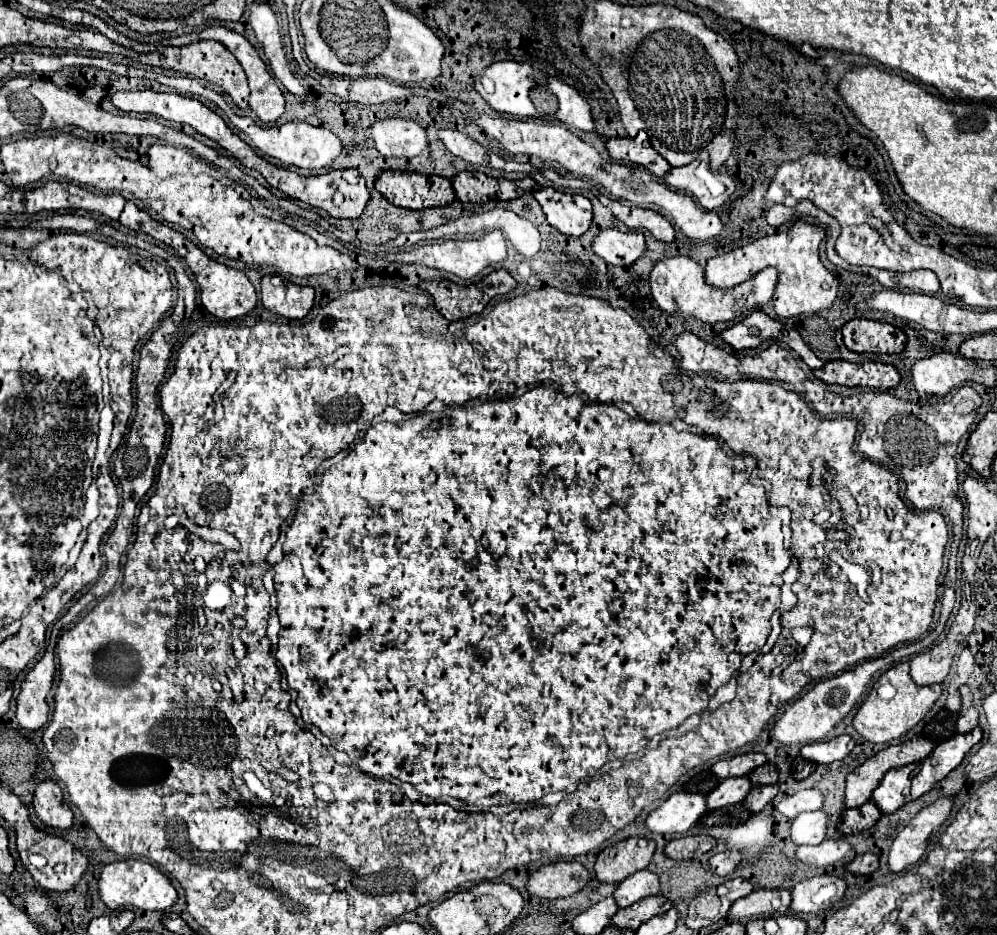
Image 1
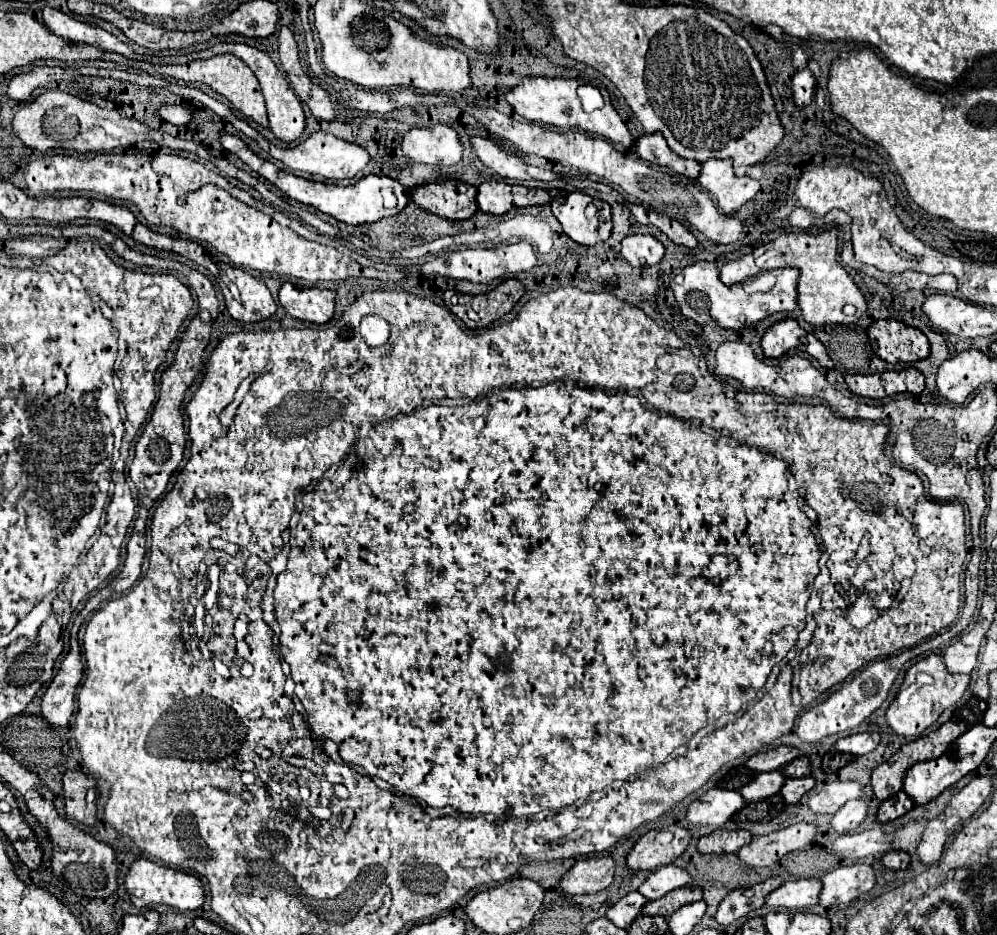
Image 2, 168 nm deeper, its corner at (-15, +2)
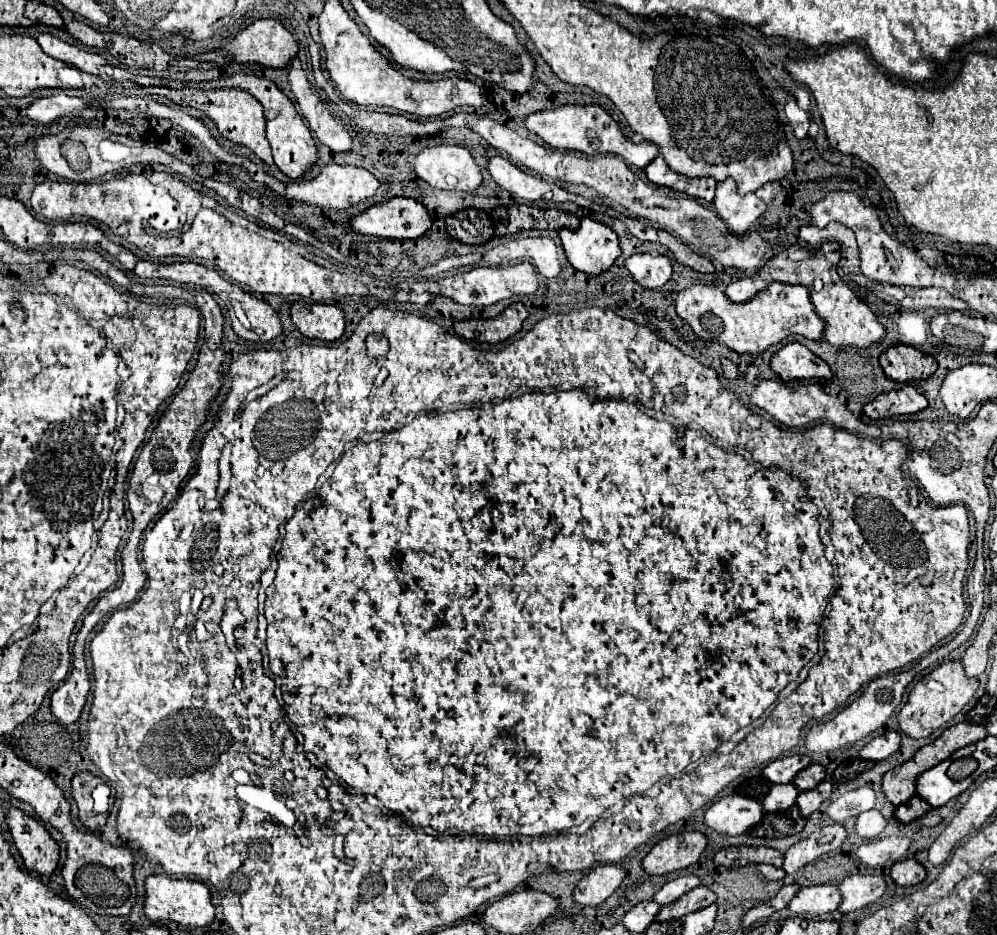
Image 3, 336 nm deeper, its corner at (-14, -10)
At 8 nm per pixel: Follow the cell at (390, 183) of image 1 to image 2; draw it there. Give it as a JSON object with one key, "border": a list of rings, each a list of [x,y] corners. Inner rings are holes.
{"border":[[[443,180],[411,188],[409,200],[431,214],[449,220],[465,220],[477,212],[475,194],[477,188],[471,184],[461,180]]]}

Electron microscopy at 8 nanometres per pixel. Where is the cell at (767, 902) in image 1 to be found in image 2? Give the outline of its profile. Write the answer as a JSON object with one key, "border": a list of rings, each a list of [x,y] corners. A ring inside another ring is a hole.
{"border":[[[809,878],[809,880],[793,880],[779,886],[779,890],[773,890],[765,898],[765,906],[773,910],[805,910],[809,906],[817,904],[821,890],[821,880]]]}

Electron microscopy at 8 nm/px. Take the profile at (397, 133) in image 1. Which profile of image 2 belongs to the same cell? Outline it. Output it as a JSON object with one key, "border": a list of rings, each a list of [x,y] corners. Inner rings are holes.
{"border":[[[447,124],[431,128],[411,128],[401,140],[401,150],[413,162],[451,166],[461,160],[461,142],[457,132]]]}

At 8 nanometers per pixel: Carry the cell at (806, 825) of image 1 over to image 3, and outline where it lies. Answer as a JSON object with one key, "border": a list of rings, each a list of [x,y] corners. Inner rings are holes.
{"border":[[[878,810],[862,812],[856,820],[856,832],[862,838],[876,838],[886,828],[886,818]]]}

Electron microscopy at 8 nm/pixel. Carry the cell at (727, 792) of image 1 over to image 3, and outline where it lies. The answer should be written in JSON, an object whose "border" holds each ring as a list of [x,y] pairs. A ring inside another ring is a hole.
{"border":[[[774,784],[772,790],[766,794],[766,798],[762,800],[762,806],[766,812],[778,812],[778,810],[786,810],[792,804],[796,804],[800,790],[794,784]]]}

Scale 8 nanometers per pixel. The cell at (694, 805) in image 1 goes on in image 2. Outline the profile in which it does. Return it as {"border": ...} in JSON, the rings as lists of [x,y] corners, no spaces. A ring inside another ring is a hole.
{"border":[[[711,788],[703,796],[693,800],[693,804],[687,808],[685,820],[689,824],[719,828],[731,818],[731,814],[735,814],[743,806],[745,802],[739,792]]]}

